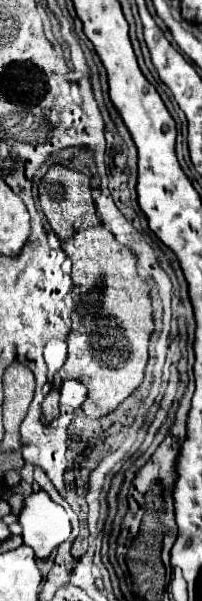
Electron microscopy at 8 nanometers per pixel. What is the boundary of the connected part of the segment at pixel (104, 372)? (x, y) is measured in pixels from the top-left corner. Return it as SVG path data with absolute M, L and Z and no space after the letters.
M55 164L47 170L47 174L43 176L41 184L39 184L39 204L47 216L47 222L51 224L53 232L57 234L59 242L61 242L61 248L65 250L65 254L71 258L73 262L73 270L71 270L71 278L73 278L73 326L71 326L71 334L69 334L69 354L67 354L67 360L65 364L61 366L61 370L57 372L61 380L79 380L87 386L87 400L83 402L83 412L89 416L89 418L101 418L105 414L109 414L111 410L115 410L141 382L143 382L143 370L145 370L145 364L147 364L147 344L149 344L149 336L153 332L153 320L151 320L151 298L149 298L149 286L147 282L137 274L137 256L123 244L119 244L115 240L115 236L101 224L101 220L97 218L97 210L95 210L95 204L93 204L93 198L91 198L91 190L89 190L89 178L81 172L75 172L71 168L65 168L61 164Z

